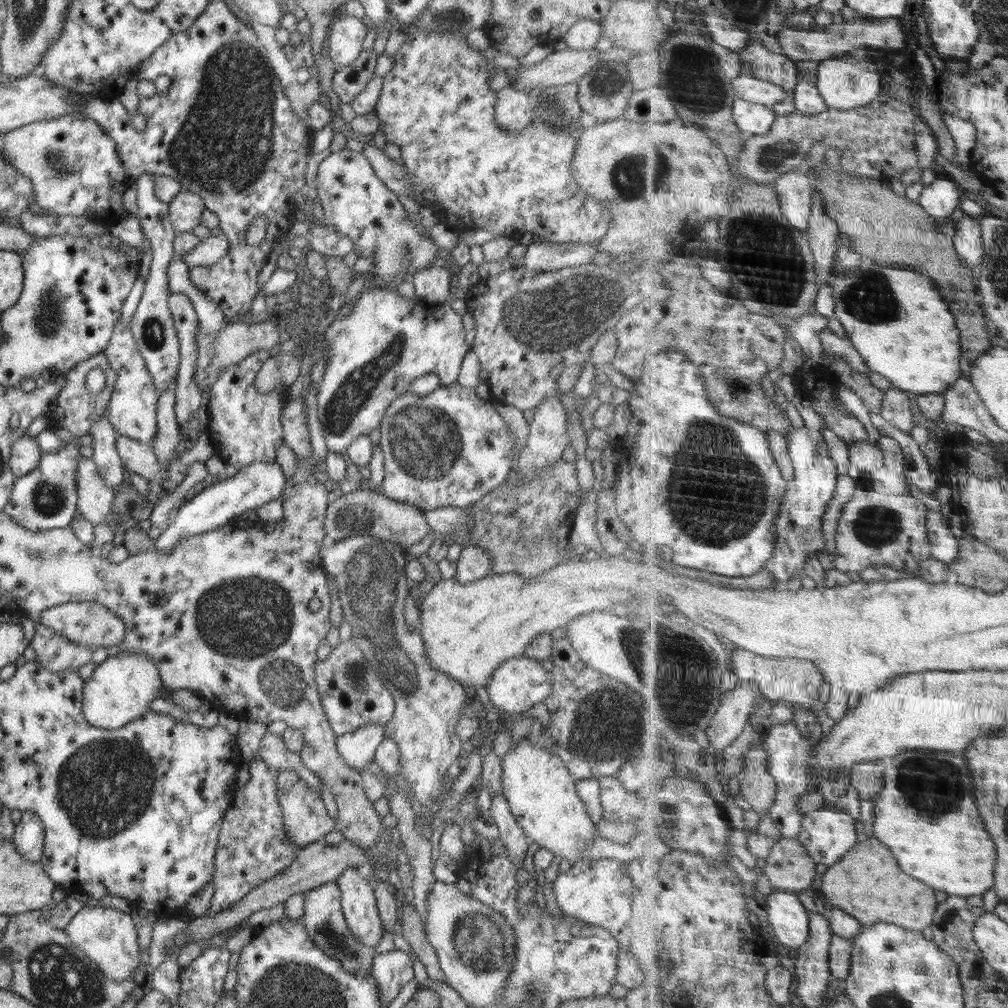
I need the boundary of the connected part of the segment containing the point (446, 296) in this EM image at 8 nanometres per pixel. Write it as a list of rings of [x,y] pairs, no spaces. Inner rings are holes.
[[[442,263],[420,269],[413,276],[416,283],[417,297],[421,303],[429,306],[442,306],[450,300],[452,276]]]

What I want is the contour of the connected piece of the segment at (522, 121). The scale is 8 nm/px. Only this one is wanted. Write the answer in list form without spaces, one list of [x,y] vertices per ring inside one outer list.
[[[510,86],[496,91],[497,101],[494,110],[496,124],[502,130],[520,134],[535,119],[532,95],[532,93]]]

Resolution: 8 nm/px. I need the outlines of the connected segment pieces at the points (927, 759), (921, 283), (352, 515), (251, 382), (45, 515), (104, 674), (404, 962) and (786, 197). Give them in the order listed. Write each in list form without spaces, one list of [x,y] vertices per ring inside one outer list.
[[[932,748],[909,750],[895,756],[892,766],[886,769],[884,790],[879,794],[880,798],[874,800],[876,807],[873,834],[896,852],[896,858],[906,874],[916,876],[948,895],[986,894],[990,888],[996,886],[995,870],[999,863],[999,852],[992,834],[986,830],[986,823],[976,806],[974,794],[973,774],[967,760],[962,756],[956,756],[952,752],[938,752]]]
[[[872,261],[869,266],[856,266],[844,271],[834,284],[836,314],[851,342],[873,371],[884,374],[896,387],[917,394],[945,393],[963,375],[960,358],[963,341],[959,319],[947,303],[936,280],[908,267],[890,266]]]
[[[373,487],[367,490],[359,488],[352,493],[342,495],[328,505],[323,529],[327,542],[335,542],[354,535],[372,535],[396,543],[404,550],[412,544],[424,540],[426,534],[430,534],[431,530],[422,510],[414,505],[388,498]]]
[[[259,350],[238,364],[230,365],[211,386],[206,433],[211,438],[212,453],[237,469],[256,461],[274,462],[277,446],[285,444],[280,417],[283,404],[286,404],[286,392],[264,395],[258,393],[255,385],[257,372],[270,357],[269,351]]]
[[[63,441],[63,446],[58,449],[58,452],[52,455],[42,455],[39,465],[32,472],[17,477],[13,484],[10,500],[8,500],[7,505],[3,508],[3,511],[8,516],[11,516],[12,520],[16,521],[16,524],[23,526],[30,532],[69,526],[77,509],[77,464],[79,458],[82,457],[79,451],[80,446],[82,445]]]
[[[128,652],[109,657],[98,664],[92,677],[84,681],[83,686],[81,707],[88,724],[102,730],[115,730],[142,716],[150,708],[150,702],[161,696],[164,687],[158,676],[158,670],[153,665],[154,662],[150,658],[146,658],[144,654],[128,654]]]
[[[400,949],[376,954],[371,975],[377,982],[381,1002],[388,1006],[400,994],[403,985],[414,978],[412,960]]]
[[[798,170],[778,174],[776,182],[784,214],[794,226],[808,233],[813,215],[813,196],[815,194],[810,178]]]

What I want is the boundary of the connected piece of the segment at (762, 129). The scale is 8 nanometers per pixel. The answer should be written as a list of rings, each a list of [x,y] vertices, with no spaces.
[[[749,100],[735,101],[735,120],[739,129],[751,132],[752,136],[769,134],[775,127],[778,110],[768,105]]]

